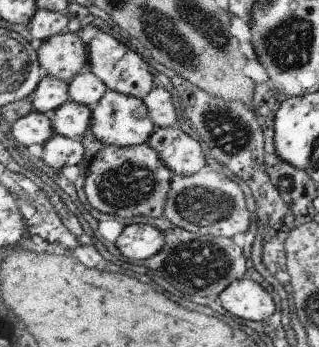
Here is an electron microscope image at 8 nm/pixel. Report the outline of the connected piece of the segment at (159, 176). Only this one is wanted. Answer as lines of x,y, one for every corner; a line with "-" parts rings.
147,143
135,146
104,145
92,158
84,175
84,191
88,203
108,215
122,219
130,217
160,217
164,213
168,190
174,173

